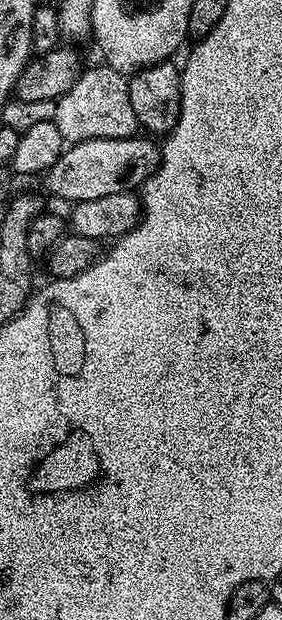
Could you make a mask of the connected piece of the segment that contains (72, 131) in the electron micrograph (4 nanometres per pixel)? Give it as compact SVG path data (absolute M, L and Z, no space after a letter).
M106 64L91 66L80 73L79 78L54 103L53 121L61 132L64 143L72 144L90 138L129 138L136 133L137 123L133 104L129 104L128 79L120 70Z

